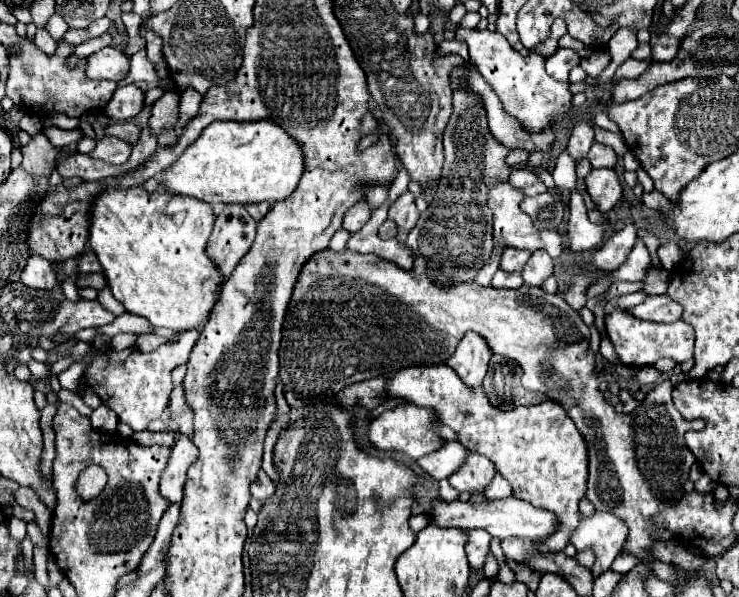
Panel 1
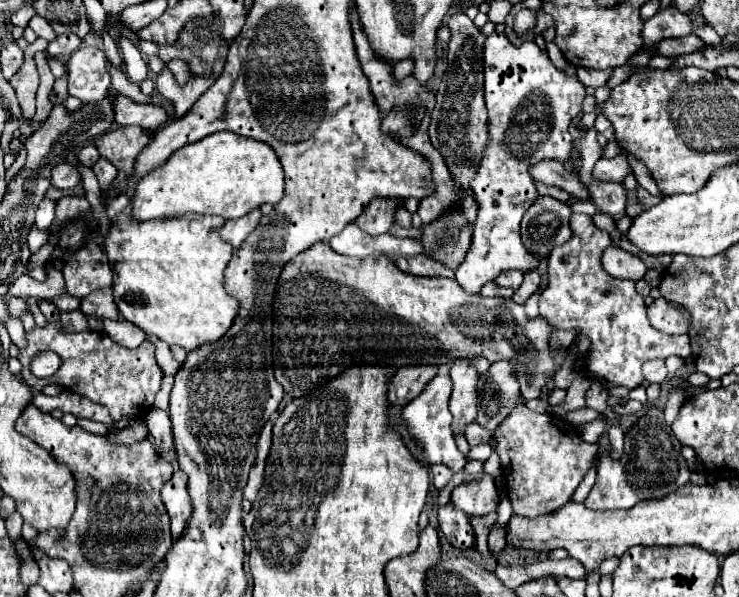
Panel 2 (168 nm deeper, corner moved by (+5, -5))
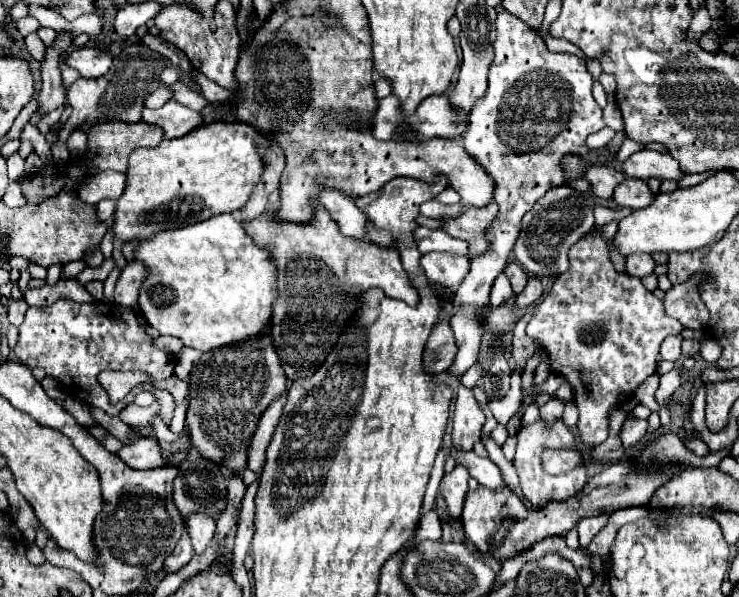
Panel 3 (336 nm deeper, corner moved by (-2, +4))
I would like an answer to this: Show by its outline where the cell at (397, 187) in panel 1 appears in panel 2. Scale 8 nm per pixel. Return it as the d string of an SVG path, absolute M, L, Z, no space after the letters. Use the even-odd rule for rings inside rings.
M416 255L414 259L396 259L396 265L410 275L418 275L418 277L454 277L454 271L444 267L442 263L430 259L430 257L422 257Z

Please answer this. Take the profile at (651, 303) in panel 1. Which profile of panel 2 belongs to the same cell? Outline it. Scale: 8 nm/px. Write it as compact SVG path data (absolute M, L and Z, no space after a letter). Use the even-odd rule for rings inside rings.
M656 299L650 307L648 307L648 319L652 323L652 327L656 327L658 331L662 333L668 333L668 335L682 335L682 333L688 333L688 327L690 327L690 315L666 301L666 299Z

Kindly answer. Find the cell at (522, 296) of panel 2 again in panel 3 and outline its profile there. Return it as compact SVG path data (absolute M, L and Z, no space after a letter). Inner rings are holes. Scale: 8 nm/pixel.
M529 278L525 290L523 290L521 294L517 294L517 298L515 298L515 308L517 308L517 310L527 310L527 308L531 308L533 304L537 304L541 296L543 296L541 280L539 280L539 278Z

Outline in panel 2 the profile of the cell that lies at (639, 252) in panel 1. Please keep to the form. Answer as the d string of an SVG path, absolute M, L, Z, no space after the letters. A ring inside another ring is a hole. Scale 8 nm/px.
M574 213L574 235L570 243L556 247L548 263L548 285L540 293L540 315L552 329L578 329L590 339L586 365L580 373L600 381L636 389L642 385L642 365L654 357L678 355L688 359L692 355L688 335L664 335L654 329L646 317L644 299L636 293L634 281L610 277L600 257L612 243L610 235L600 231L588 215Z

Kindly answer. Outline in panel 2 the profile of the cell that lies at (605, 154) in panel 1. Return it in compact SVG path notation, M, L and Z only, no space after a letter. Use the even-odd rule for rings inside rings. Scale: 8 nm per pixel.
M624 153L616 155L614 159L600 159L596 165L594 165L594 171L592 171L592 177L600 179L600 181L616 181L616 183L622 183L626 175L630 175L630 165L628 165L628 159Z

